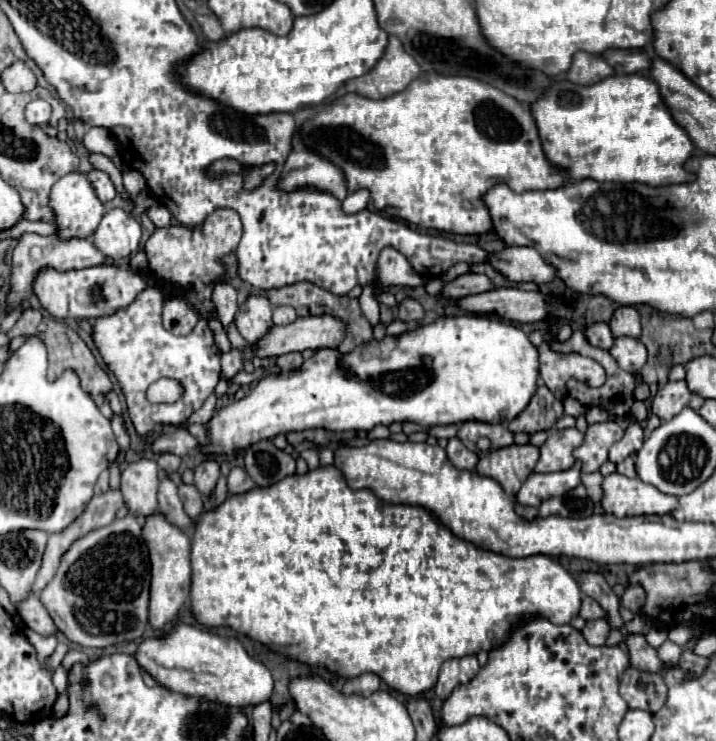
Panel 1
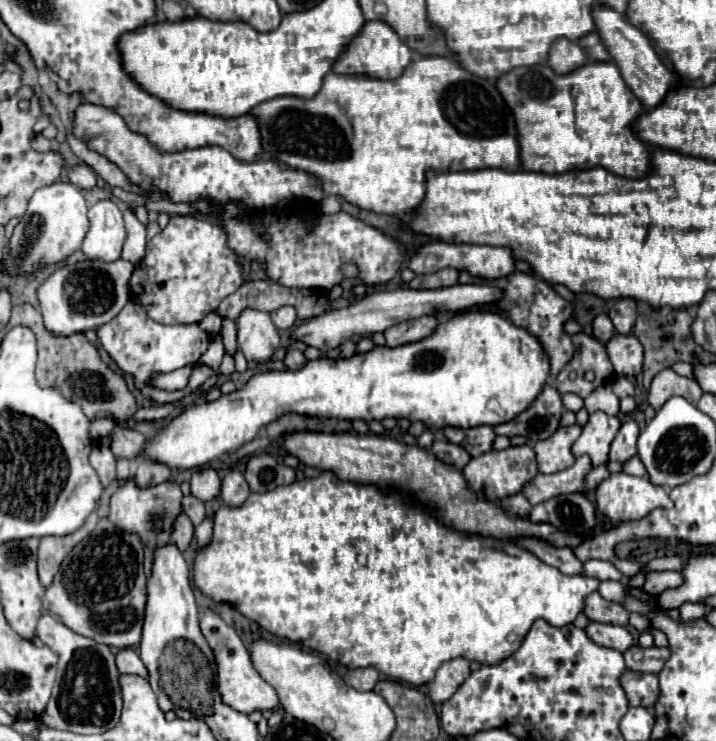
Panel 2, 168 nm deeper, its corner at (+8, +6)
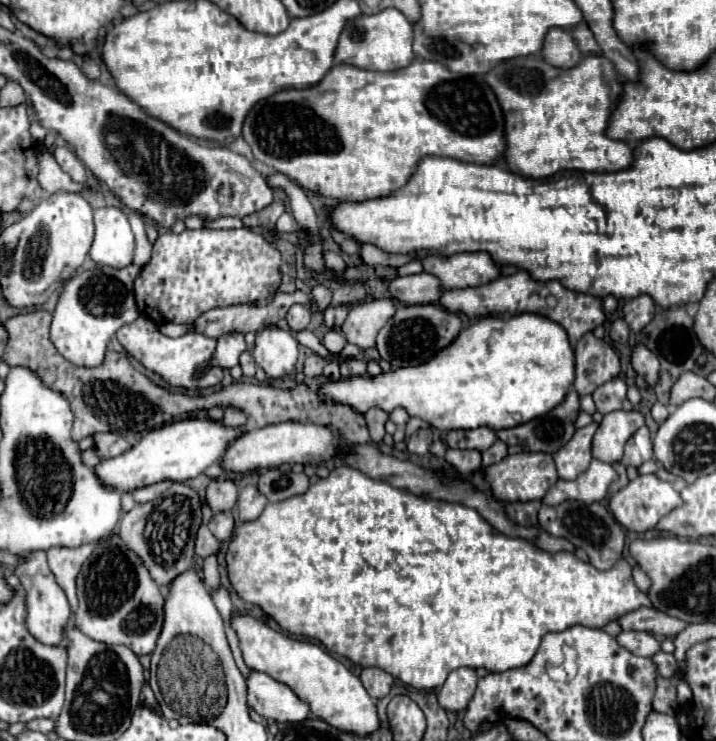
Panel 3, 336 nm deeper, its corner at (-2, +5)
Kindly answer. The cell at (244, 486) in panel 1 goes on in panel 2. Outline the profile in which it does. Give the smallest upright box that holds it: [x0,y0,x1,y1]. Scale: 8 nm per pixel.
[221,470,251,508]

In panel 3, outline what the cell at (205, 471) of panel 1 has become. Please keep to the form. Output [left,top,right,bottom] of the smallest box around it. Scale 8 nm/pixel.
[207,479,237,513]

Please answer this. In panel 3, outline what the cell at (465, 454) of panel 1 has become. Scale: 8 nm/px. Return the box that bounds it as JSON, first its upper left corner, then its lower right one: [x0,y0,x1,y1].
[445,449,481,475]

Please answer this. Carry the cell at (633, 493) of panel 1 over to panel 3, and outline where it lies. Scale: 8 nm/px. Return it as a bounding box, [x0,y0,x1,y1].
[609,475,683,533]

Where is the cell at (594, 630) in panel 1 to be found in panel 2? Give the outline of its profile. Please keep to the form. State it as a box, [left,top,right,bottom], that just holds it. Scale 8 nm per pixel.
[587,622,633,652]

